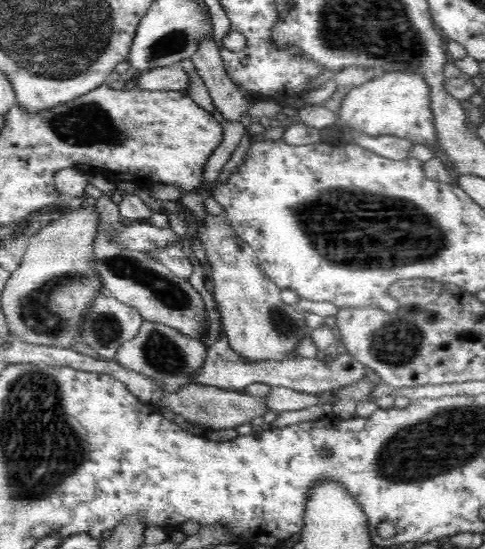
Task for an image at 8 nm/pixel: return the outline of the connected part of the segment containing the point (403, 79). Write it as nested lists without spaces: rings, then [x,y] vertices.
[[[389,72],[384,76],[374,77],[357,87],[351,87],[346,93],[338,111],[338,122],[344,122],[355,129],[356,133],[367,135],[397,136],[408,139],[414,144],[430,145],[437,137],[437,130],[433,129],[433,110],[430,107],[429,84],[421,79],[417,72]]]

